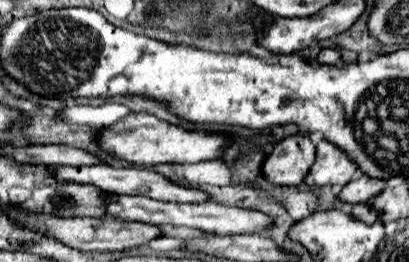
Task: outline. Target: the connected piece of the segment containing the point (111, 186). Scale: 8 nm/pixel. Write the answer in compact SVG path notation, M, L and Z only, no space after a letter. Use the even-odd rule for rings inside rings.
M88 165L88 167L58 167L52 171L56 175L56 179L60 179L62 183L80 183L80 185L94 185L104 193L122 193L122 195L144 195L150 199L158 199L158 201L174 201L174 203L202 203L208 199L208 195L204 195L202 191L190 189L190 187L182 187L182 185L174 185L170 183L166 177L162 177L160 173L152 171L152 169L138 169L138 167L130 167L130 169L120 169L120 167L110 167L110 165Z

